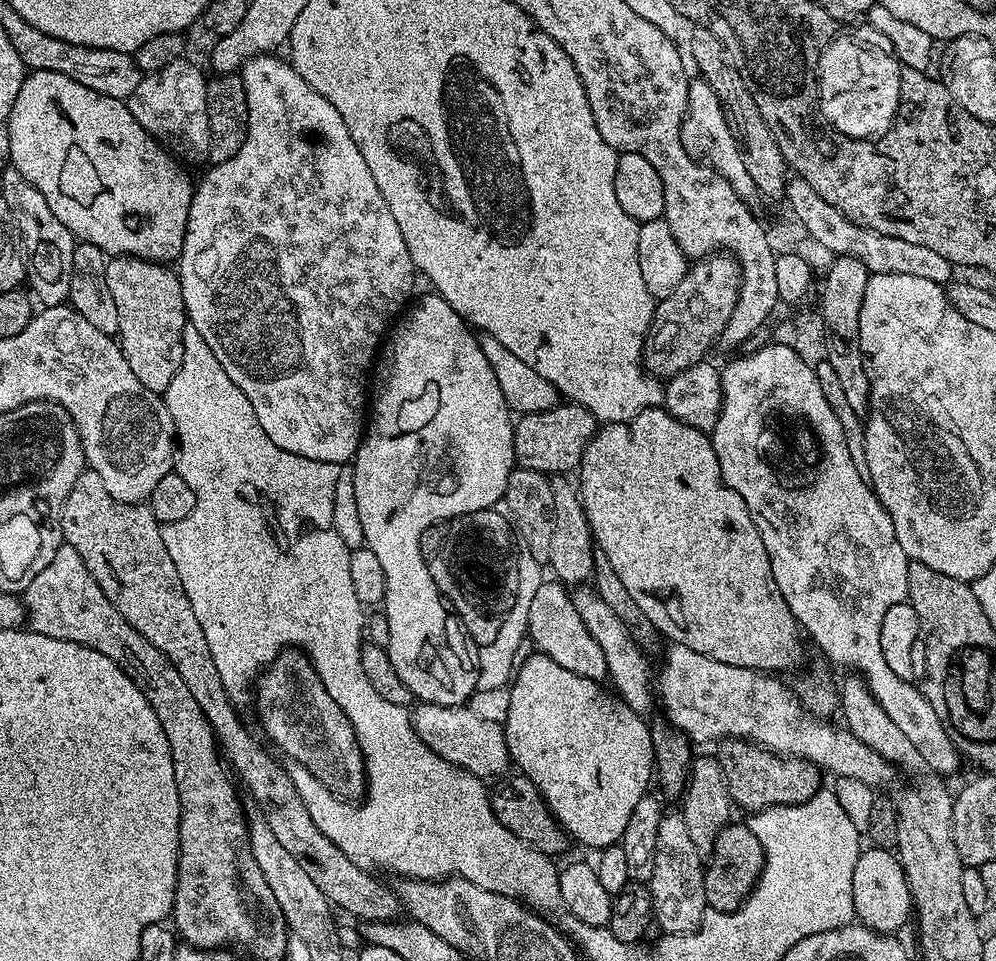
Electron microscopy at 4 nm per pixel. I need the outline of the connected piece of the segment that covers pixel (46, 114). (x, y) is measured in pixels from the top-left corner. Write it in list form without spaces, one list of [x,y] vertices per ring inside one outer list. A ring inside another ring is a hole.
[[[38,70],[37,72],[29,71],[25,75],[22,82],[22,90],[18,90],[18,98],[14,98],[14,106],[10,110],[8,119],[6,121],[8,127],[8,156],[11,167],[18,170],[18,174],[22,174],[22,178],[26,178],[26,182],[30,182],[30,186],[35,186],[39,192],[42,193],[42,198],[46,198],[46,202],[50,206],[50,210],[54,210],[54,214],[58,218],[58,222],[62,222],[62,226],[66,226],[66,230],[70,230],[70,234],[76,237],[77,241],[93,244],[98,246],[98,250],[102,250],[109,257],[113,256],[137,256],[138,258],[154,260],[157,262],[176,262],[180,259],[180,251],[182,250],[182,242],[188,233],[188,215],[190,214],[190,202],[192,201],[192,193],[194,191],[194,180],[191,180],[186,173],[183,172],[181,161],[177,160],[163,144],[149,134],[148,131],[138,122],[138,118],[134,118],[134,114],[130,114],[127,103],[118,98],[110,98],[106,94],[98,94],[98,90],[90,90],[90,86],[82,86],[82,82],[74,82],[74,78],[66,78],[66,74],[58,74],[54,70]]]

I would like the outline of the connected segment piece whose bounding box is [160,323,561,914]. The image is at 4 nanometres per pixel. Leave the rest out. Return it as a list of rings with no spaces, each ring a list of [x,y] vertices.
[[[185,323],[184,326],[182,366],[178,366],[178,374],[174,374],[174,382],[170,382],[170,386],[162,395],[164,404],[170,410],[170,418],[176,427],[178,451],[174,468],[182,478],[186,478],[190,490],[194,490],[196,505],[190,514],[186,514],[186,518],[182,518],[182,522],[162,524],[160,533],[162,542],[166,542],[166,551],[170,554],[170,559],[173,560],[174,566],[178,566],[178,578],[182,578],[182,590],[186,590],[186,598],[190,598],[190,606],[194,606],[198,626],[202,626],[202,634],[206,634],[206,646],[210,646],[214,666],[218,666],[218,678],[222,678],[222,686],[226,686],[228,697],[237,706],[243,706],[247,700],[249,703],[250,685],[268,665],[274,663],[276,657],[285,651],[286,646],[291,646],[296,650],[302,649],[304,655],[311,660],[322,686],[326,686],[326,694],[330,694],[330,698],[334,698],[334,702],[338,702],[342,714],[346,714],[346,718],[352,724],[360,752],[364,755],[366,795],[362,802],[349,802],[347,799],[336,796],[325,784],[318,782],[318,778],[314,778],[314,774],[310,774],[310,770],[299,766],[293,767],[294,770],[291,769],[290,775],[294,786],[304,800],[306,810],[310,812],[310,818],[314,820],[314,826],[318,826],[318,830],[326,838],[330,838],[330,842],[334,842],[334,846],[338,846],[338,850],[342,850],[342,854],[346,854],[346,858],[350,858],[350,862],[354,862],[360,868],[369,870],[385,868],[388,872],[397,872],[397,877],[410,880],[442,880],[449,876],[461,876],[464,880],[474,882],[474,886],[482,886],[482,890],[490,890],[503,896],[522,898],[527,907],[539,910],[541,913],[548,914],[546,912],[552,912],[555,908],[559,909],[561,907],[560,891],[558,890],[560,874],[557,865],[552,865],[555,864],[553,857],[544,855],[536,848],[531,848],[522,838],[518,838],[510,830],[506,830],[506,826],[502,826],[502,822],[490,806],[489,785],[481,777],[470,774],[465,768],[459,768],[446,762],[438,754],[434,754],[434,750],[427,748],[412,728],[409,709],[402,704],[386,702],[386,698],[382,698],[382,694],[375,692],[374,686],[370,686],[370,682],[366,679],[366,673],[362,670],[360,654],[362,633],[366,628],[366,612],[354,594],[354,585],[350,579],[352,552],[346,546],[346,542],[342,542],[342,538],[338,538],[338,530],[334,530],[334,485],[338,482],[341,465],[318,462],[314,458],[302,458],[298,454],[290,454],[286,450],[274,446],[274,442],[270,442],[270,438],[266,438],[262,426],[258,426],[258,414],[254,414],[254,406],[250,406],[250,398],[246,398],[246,394],[242,394],[242,390],[238,390],[238,386],[234,386],[234,382],[230,382],[230,374],[226,374],[226,370],[222,370],[222,362],[218,362],[218,358],[214,358],[214,350],[210,350],[210,346],[206,346],[206,338],[202,338],[202,334],[198,334],[196,327],[190,323]]]

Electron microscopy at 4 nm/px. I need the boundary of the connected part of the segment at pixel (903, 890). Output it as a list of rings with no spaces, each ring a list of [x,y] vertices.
[[[868,846],[863,849],[854,865],[854,910],[855,919],[873,932],[899,933],[899,928],[913,915],[912,895],[906,882],[906,874],[895,851]]]

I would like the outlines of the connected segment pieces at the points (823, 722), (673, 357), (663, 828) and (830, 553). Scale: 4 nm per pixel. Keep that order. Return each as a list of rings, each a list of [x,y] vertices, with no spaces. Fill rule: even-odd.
[[[672,644],[664,656],[664,665],[660,668],[660,704],[664,707],[667,723],[684,733],[693,745],[708,744],[711,740],[749,740],[759,748],[774,752],[777,756],[793,756],[795,760],[808,760],[825,773],[833,772],[836,778],[858,778],[873,790],[884,790],[898,777],[896,765],[886,762],[882,754],[870,750],[866,742],[858,742],[847,727],[835,728],[827,719],[805,712],[800,697],[791,687],[783,684],[783,679],[766,672],[755,672],[753,668],[730,666],[726,662],[714,662],[698,650],[690,650],[681,644]]]
[[[717,252],[695,261],[688,272],[652,309],[652,325],[644,339],[645,369],[657,378],[671,378],[701,363],[719,341],[740,297],[740,263],[735,256]]]
[[[665,811],[662,822],[658,822],[658,846],[654,846],[654,870],[647,882],[653,898],[655,927],[670,936],[685,936],[700,927],[704,913],[709,911],[704,885],[705,861],[698,854],[686,830],[683,811]]]
[[[773,342],[765,343],[763,346],[749,351],[749,356],[740,356],[737,360],[732,360],[728,365],[723,365],[720,381],[722,382],[722,394],[724,395],[724,401],[720,407],[720,417],[718,422],[711,430],[712,437],[712,449],[714,454],[718,458],[718,466],[722,470],[722,478],[726,482],[726,486],[730,486],[730,490],[734,490],[738,494],[742,494],[742,502],[746,502],[746,510],[750,510],[750,518],[754,518],[754,526],[758,526],[758,534],[762,534],[762,546],[766,546],[766,554],[770,558],[770,570],[774,574],[774,582],[778,586],[778,590],[782,590],[782,598],[786,598],[786,606],[790,606],[790,614],[794,614],[797,624],[800,625],[803,635],[808,636],[817,644],[818,647],[824,651],[824,656],[828,660],[833,660],[836,664],[853,664],[855,671],[859,673],[865,684],[868,685],[868,689],[872,692],[873,698],[880,703],[882,710],[886,710],[887,716],[890,717],[890,722],[895,722],[898,725],[898,730],[902,730],[902,734],[906,734],[906,738],[910,738],[910,743],[913,744],[914,750],[918,750],[918,754],[922,754],[922,762],[924,768],[931,770],[933,773],[939,774],[941,777],[948,778],[951,772],[956,772],[960,768],[962,763],[962,757],[960,752],[956,748],[951,738],[946,734],[946,730],[940,725],[940,719],[938,714],[934,714],[934,706],[930,706],[930,702],[926,699],[923,691],[919,687],[915,688],[915,683],[912,680],[903,680],[898,678],[898,674],[894,674],[894,670],[890,670],[890,666],[886,666],[886,658],[882,654],[882,618],[886,618],[886,610],[890,610],[890,606],[895,604],[903,604],[908,598],[908,583],[906,582],[906,570],[908,569],[908,555],[902,550],[902,545],[898,543],[898,538],[894,534],[894,522],[890,522],[890,514],[882,506],[882,502],[876,497],[876,492],[872,489],[871,483],[862,474],[858,474],[857,468],[854,467],[854,462],[850,458],[850,450],[846,447],[846,434],[842,434],[842,422],[838,422],[838,414],[834,414],[834,410],[830,410],[830,402],[826,402],[826,394],[822,394],[822,386],[818,386],[818,378],[816,377],[815,367],[810,363],[807,364],[802,357],[799,356],[799,351],[796,348],[790,346],[782,346]]]

